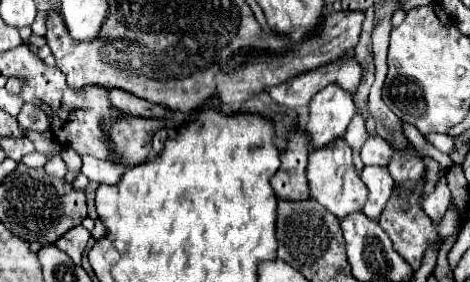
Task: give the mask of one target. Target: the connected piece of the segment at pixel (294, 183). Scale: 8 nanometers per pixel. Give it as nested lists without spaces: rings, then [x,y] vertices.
[[[291,134],[287,152],[281,154],[281,168],[273,176],[273,190],[277,198],[289,202],[303,202],[309,198],[307,190],[307,136],[305,134]]]

